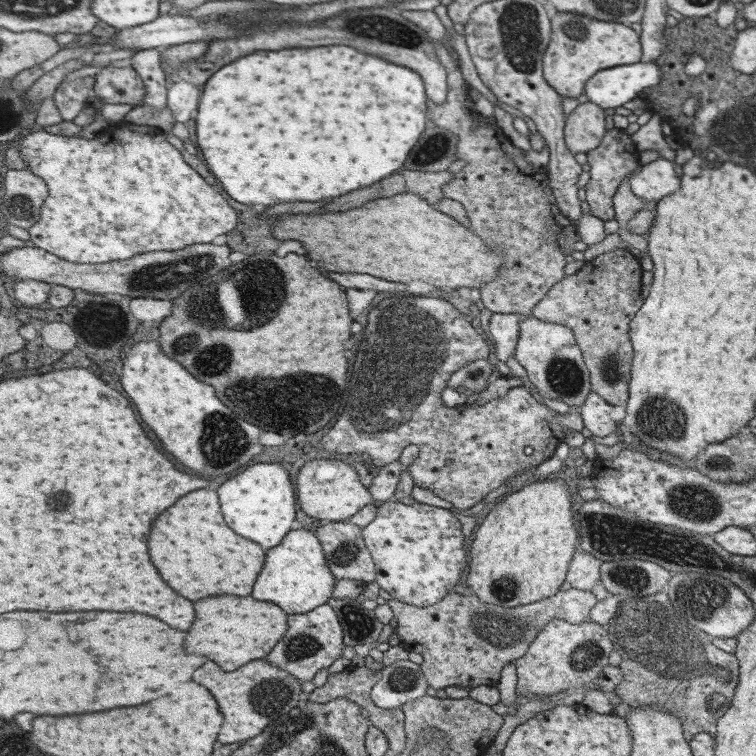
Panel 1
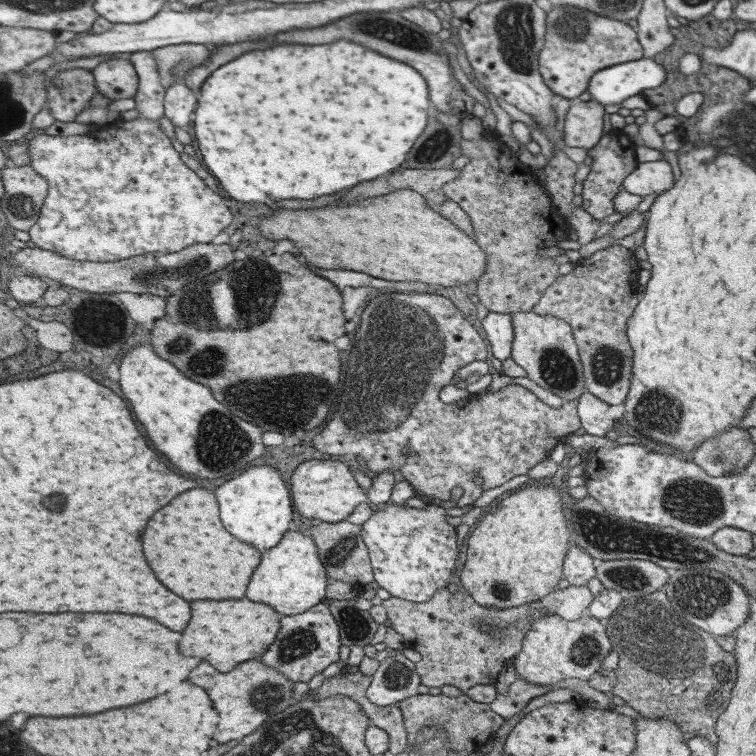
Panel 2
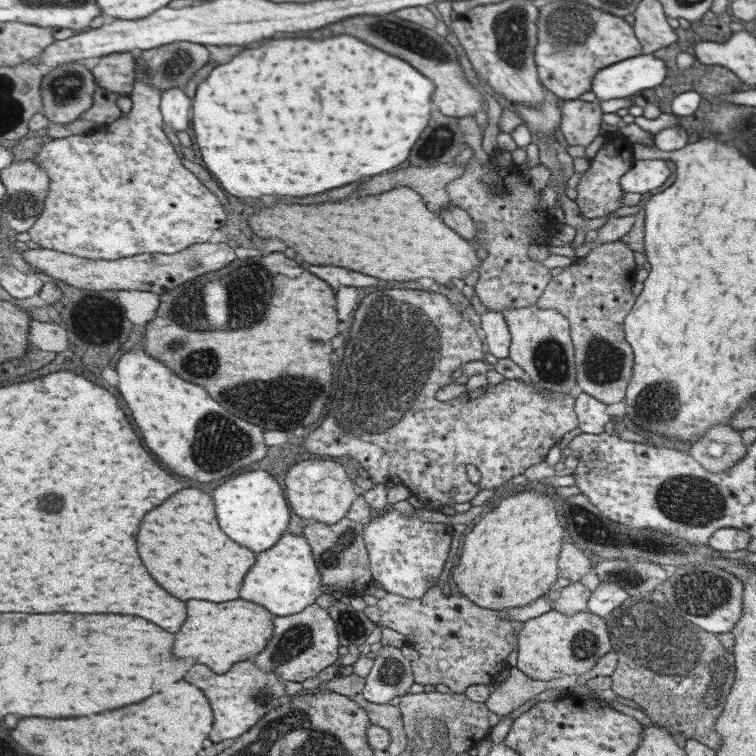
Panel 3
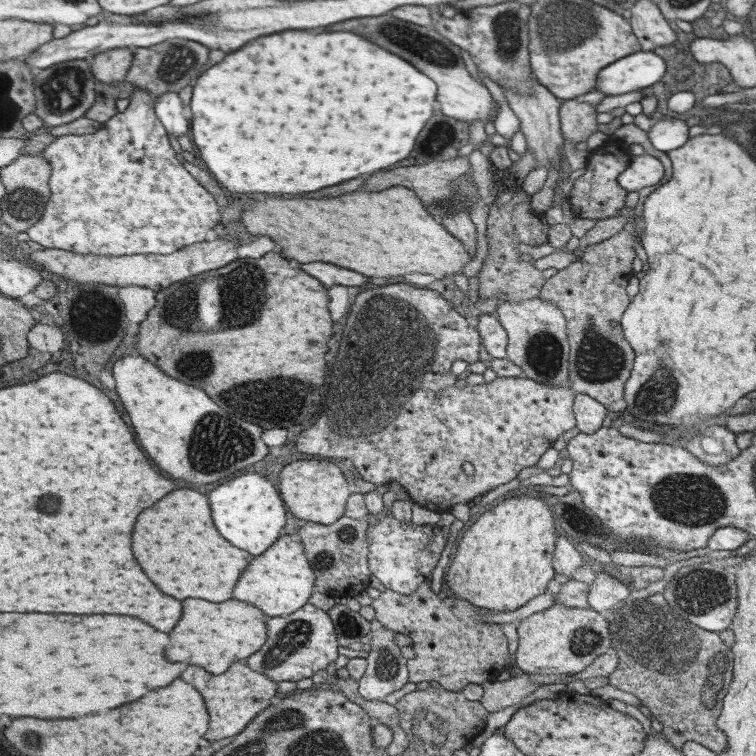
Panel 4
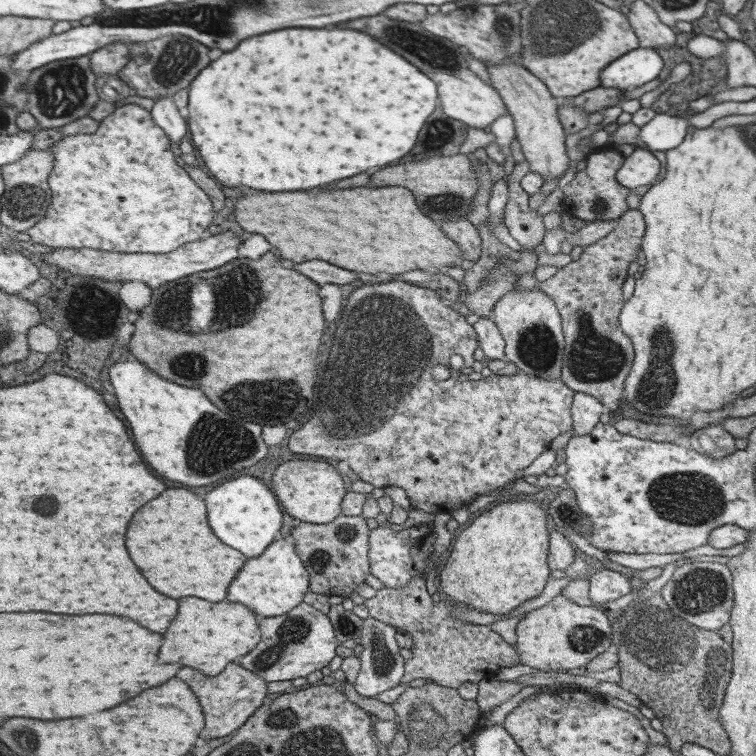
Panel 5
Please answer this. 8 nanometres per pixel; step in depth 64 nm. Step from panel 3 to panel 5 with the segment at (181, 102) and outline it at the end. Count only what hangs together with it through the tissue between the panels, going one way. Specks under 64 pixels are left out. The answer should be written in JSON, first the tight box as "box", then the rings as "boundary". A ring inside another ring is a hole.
{"box":[151,96,189,144],"boundary":[[[165,96],[158,99],[151,110],[153,120],[157,122],[168,133],[169,138],[180,144],[181,140],[189,134],[187,120],[178,110],[172,96]]]}

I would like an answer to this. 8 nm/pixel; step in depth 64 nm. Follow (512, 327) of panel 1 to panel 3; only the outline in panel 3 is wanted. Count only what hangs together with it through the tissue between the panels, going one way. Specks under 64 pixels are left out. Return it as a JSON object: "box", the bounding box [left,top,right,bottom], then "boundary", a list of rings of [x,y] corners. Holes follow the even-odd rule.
{"box":[476,310,511,359],"boundary":[[[487,310],[476,321],[484,336],[486,352],[497,359],[507,358],[511,338],[500,312]]]}

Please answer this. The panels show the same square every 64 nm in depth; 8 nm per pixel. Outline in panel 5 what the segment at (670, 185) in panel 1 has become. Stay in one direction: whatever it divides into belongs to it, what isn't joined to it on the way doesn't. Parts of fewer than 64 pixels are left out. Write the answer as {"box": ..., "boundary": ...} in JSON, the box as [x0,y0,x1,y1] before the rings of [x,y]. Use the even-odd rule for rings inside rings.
{"box":[616,146,660,191],"boundary":[[[638,146],[633,149],[621,168],[616,172],[619,184],[634,191],[636,187],[651,185],[657,180],[660,171],[659,160],[647,149]]]}

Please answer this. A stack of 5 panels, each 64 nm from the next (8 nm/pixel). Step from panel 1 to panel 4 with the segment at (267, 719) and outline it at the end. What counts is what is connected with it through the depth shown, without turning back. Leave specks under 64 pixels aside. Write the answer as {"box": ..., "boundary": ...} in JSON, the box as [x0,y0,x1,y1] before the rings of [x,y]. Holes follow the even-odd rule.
{"box":[181,662,275,740],"boundary":[[[245,662],[233,664],[233,668],[229,668],[229,672],[223,672],[221,676],[211,676],[197,666],[189,666],[181,678],[191,682],[193,688],[197,688],[201,696],[205,696],[205,704],[209,704],[209,716],[213,716],[213,728],[209,728],[209,740],[239,735],[257,714],[271,705],[269,700],[275,696],[273,680],[269,680],[269,676],[265,676],[264,673],[249,668]]]}

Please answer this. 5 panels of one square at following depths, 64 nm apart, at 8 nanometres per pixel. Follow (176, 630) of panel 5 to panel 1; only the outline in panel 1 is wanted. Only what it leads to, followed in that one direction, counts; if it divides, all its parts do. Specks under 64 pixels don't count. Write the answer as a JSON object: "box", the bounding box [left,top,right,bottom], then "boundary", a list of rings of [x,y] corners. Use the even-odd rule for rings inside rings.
{"box":[185,596,288,672],"boundary":[[[217,596],[205,598],[197,604],[197,624],[189,630],[185,644],[189,644],[189,652],[197,656],[207,656],[211,662],[221,664],[225,672],[231,672],[245,662],[263,658],[275,647],[288,632],[288,618],[269,602],[257,602],[249,596]],[[263,648],[263,652],[261,652]]]}

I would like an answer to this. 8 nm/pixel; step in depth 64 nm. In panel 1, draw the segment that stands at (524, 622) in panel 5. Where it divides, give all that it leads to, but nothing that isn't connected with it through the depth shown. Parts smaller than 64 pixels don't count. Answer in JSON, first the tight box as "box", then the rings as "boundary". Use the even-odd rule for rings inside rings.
{"box":[513,619,611,697],"boundary":[[[549,619],[549,623],[537,632],[532,644],[528,648],[525,656],[517,658],[513,665],[516,667],[517,686],[515,692],[521,693],[523,697],[549,696],[557,692],[571,688],[571,686],[581,686],[597,676],[597,672],[607,664],[607,654],[611,652],[611,644],[607,640],[607,630],[603,626],[593,621],[585,620],[583,623],[571,624],[561,619]]]}

